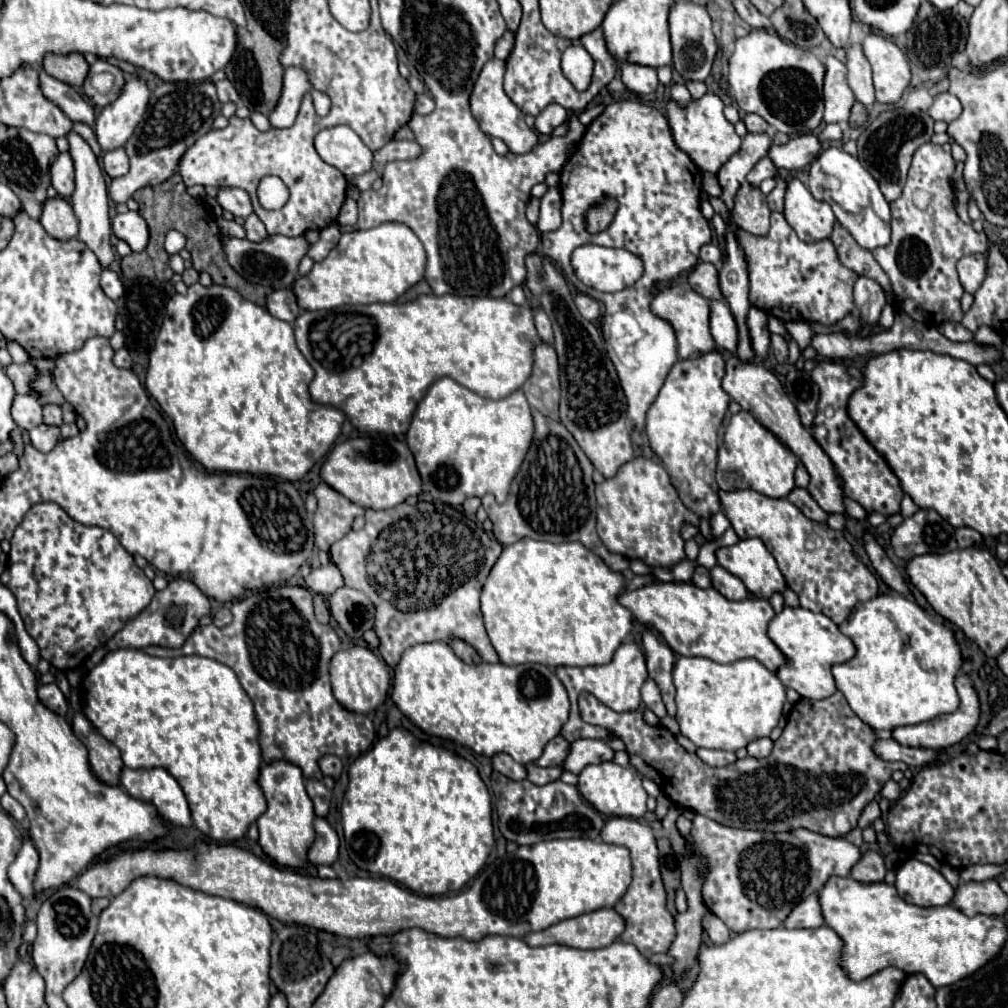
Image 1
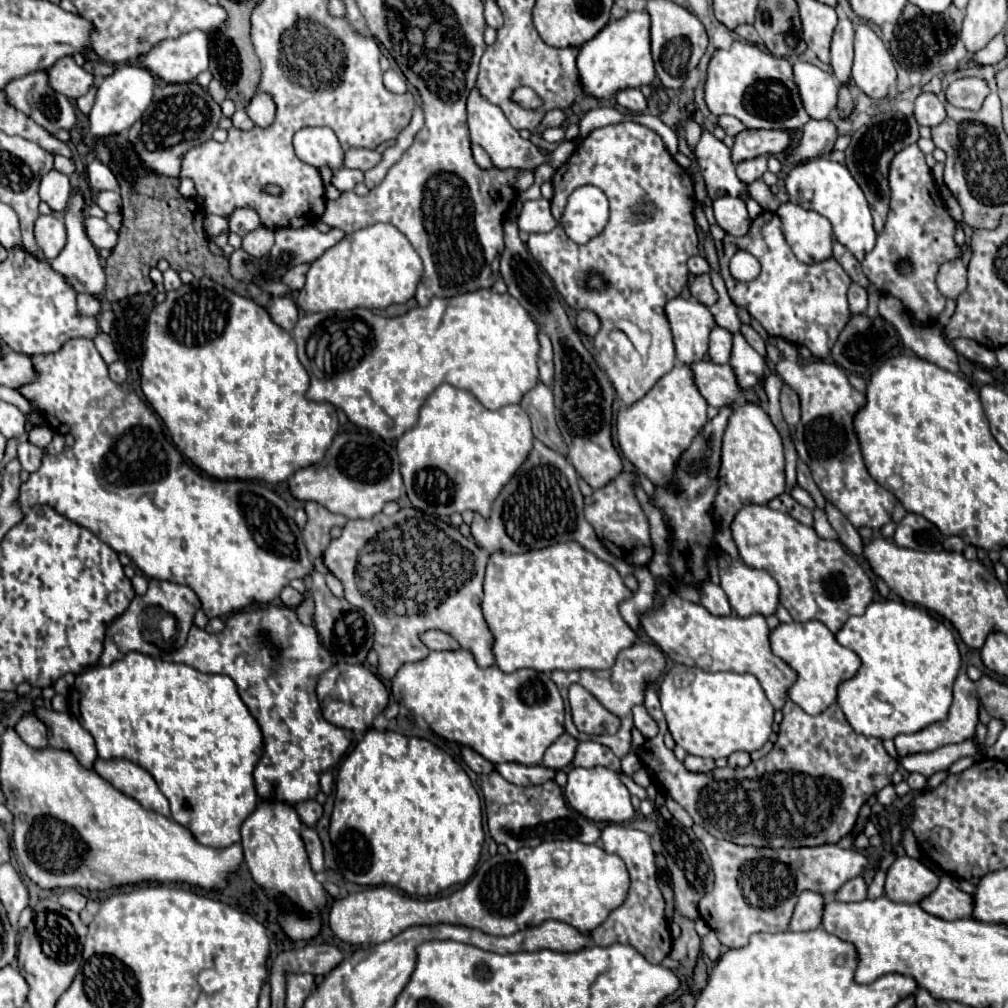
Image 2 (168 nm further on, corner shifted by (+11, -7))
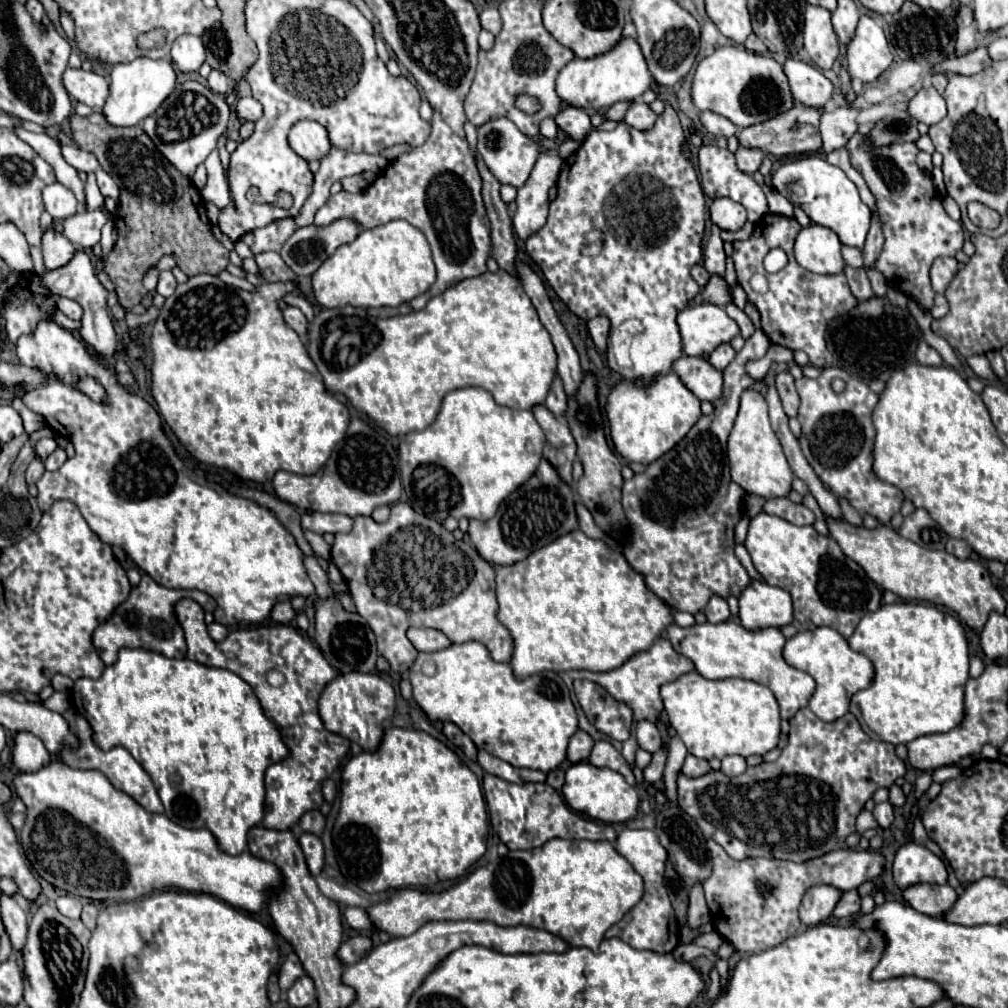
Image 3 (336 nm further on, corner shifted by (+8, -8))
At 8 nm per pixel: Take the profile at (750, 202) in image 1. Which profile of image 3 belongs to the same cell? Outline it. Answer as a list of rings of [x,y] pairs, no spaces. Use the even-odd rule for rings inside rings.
[[[727,197],[715,199],[711,203],[711,221],[715,225],[719,225],[721,229],[729,229],[729,231],[737,231],[745,225],[747,221],[747,211],[741,203],[735,203]]]

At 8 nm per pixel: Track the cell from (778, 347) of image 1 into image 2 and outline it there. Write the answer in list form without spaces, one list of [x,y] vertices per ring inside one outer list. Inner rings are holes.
[[[742,324],[740,326],[740,332],[742,332],[742,336],[746,338],[746,342],[758,352],[758,354],[762,354],[762,356],[766,356],[766,346],[764,346],[764,340],[758,336],[758,332],[752,328],[752,326],[748,326],[748,324]]]

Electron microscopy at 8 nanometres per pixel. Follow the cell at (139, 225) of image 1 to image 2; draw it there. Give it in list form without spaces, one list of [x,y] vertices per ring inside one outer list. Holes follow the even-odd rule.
[[[86,216],[84,218],[84,232],[86,232],[88,240],[94,244],[94,248],[112,250],[116,246],[116,242],[118,242],[118,234],[102,218]]]

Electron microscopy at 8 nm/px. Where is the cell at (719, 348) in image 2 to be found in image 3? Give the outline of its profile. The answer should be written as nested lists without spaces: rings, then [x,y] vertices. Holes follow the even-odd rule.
[[[721,343],[721,345],[709,355],[709,363],[711,363],[715,369],[719,369],[719,371],[723,371],[733,359],[735,359],[735,351],[733,351],[733,347],[731,347],[729,343]]]

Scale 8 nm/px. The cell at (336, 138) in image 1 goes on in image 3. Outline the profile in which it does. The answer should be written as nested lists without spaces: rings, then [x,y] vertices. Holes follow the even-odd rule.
[[[307,119],[293,125],[293,129],[289,133],[289,145],[305,161],[319,161],[331,149],[327,129],[315,121],[307,121]]]

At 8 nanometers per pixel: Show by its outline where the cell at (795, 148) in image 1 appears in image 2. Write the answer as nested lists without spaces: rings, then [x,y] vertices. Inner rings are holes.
[[[810,118],[804,128],[802,128],[802,138],[796,144],[794,152],[790,154],[790,158],[786,160],[788,164],[798,164],[802,160],[808,158],[816,158],[816,156],[826,156],[834,150],[834,142],[838,138],[838,128],[832,120],[814,120]]]

